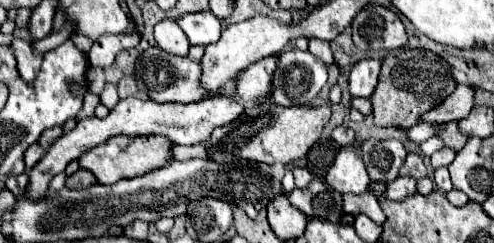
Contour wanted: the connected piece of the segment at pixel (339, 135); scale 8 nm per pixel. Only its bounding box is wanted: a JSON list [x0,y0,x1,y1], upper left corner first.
[331,125,354,145]

